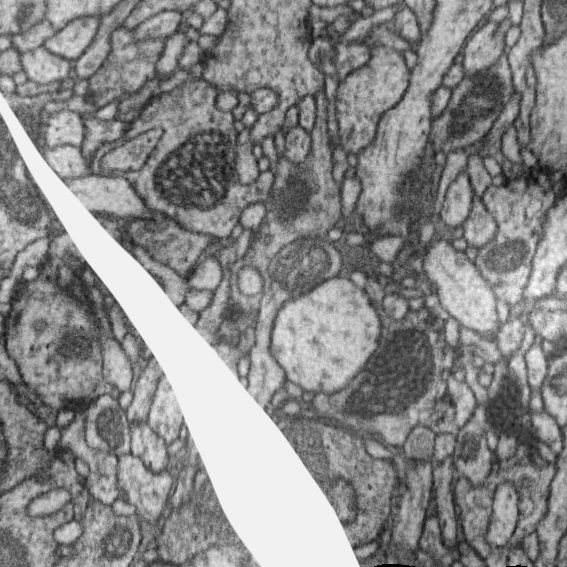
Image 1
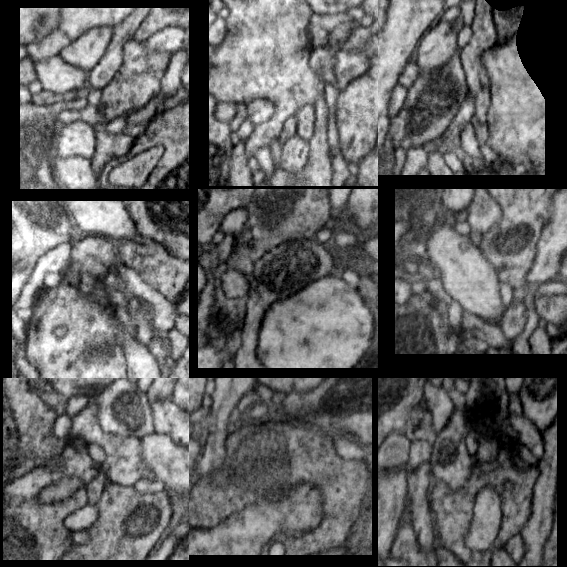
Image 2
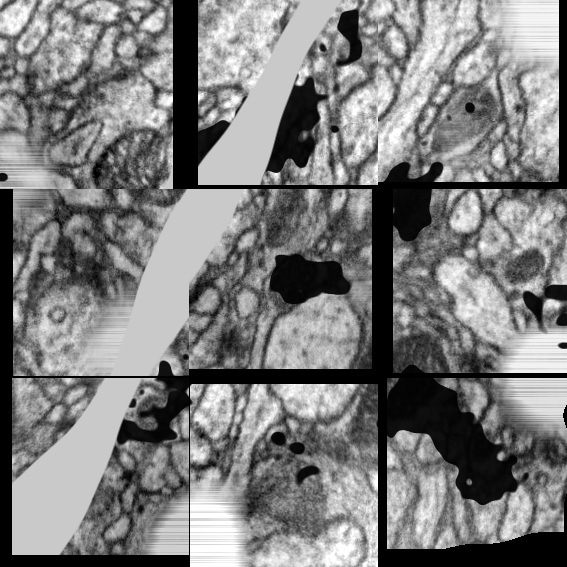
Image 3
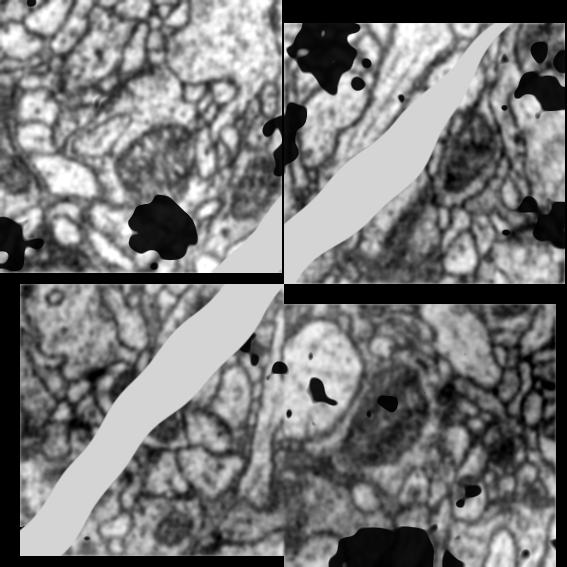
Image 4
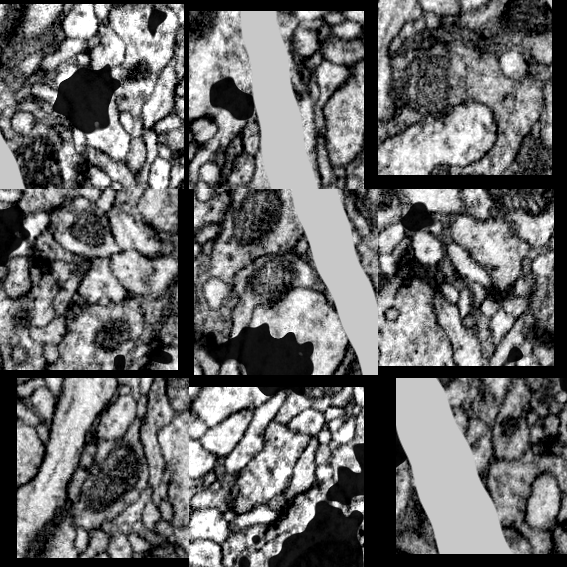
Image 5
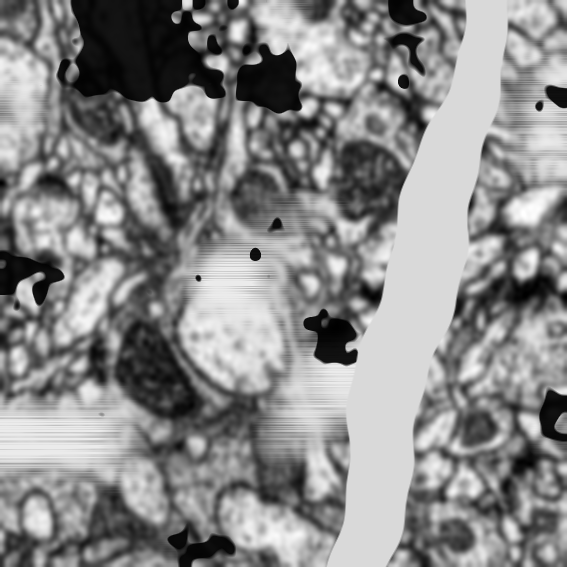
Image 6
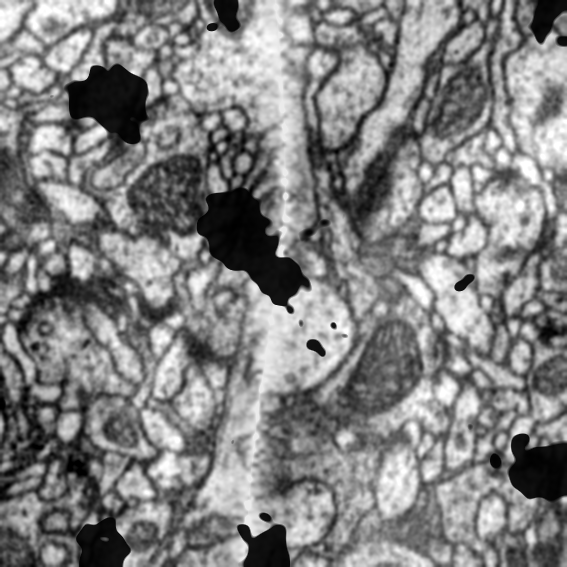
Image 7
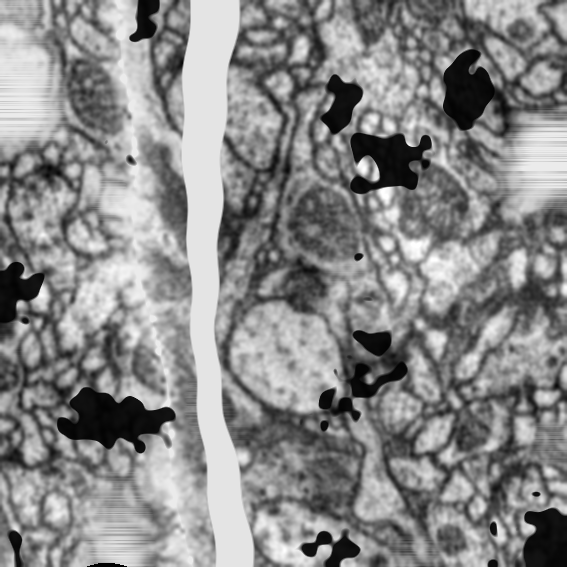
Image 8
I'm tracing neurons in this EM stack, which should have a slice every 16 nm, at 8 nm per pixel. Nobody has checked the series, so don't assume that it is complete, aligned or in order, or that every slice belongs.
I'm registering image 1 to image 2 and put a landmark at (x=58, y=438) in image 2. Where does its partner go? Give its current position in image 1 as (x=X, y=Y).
(x=48, y=451)

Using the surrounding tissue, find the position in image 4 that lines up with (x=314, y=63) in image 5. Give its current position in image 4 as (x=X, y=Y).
(x=291, y=68)

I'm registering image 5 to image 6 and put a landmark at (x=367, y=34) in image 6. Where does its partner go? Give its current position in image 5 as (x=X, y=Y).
(x=336, y=431)

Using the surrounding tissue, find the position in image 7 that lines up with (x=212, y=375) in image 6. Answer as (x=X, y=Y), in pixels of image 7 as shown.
(x=324, y=374)

